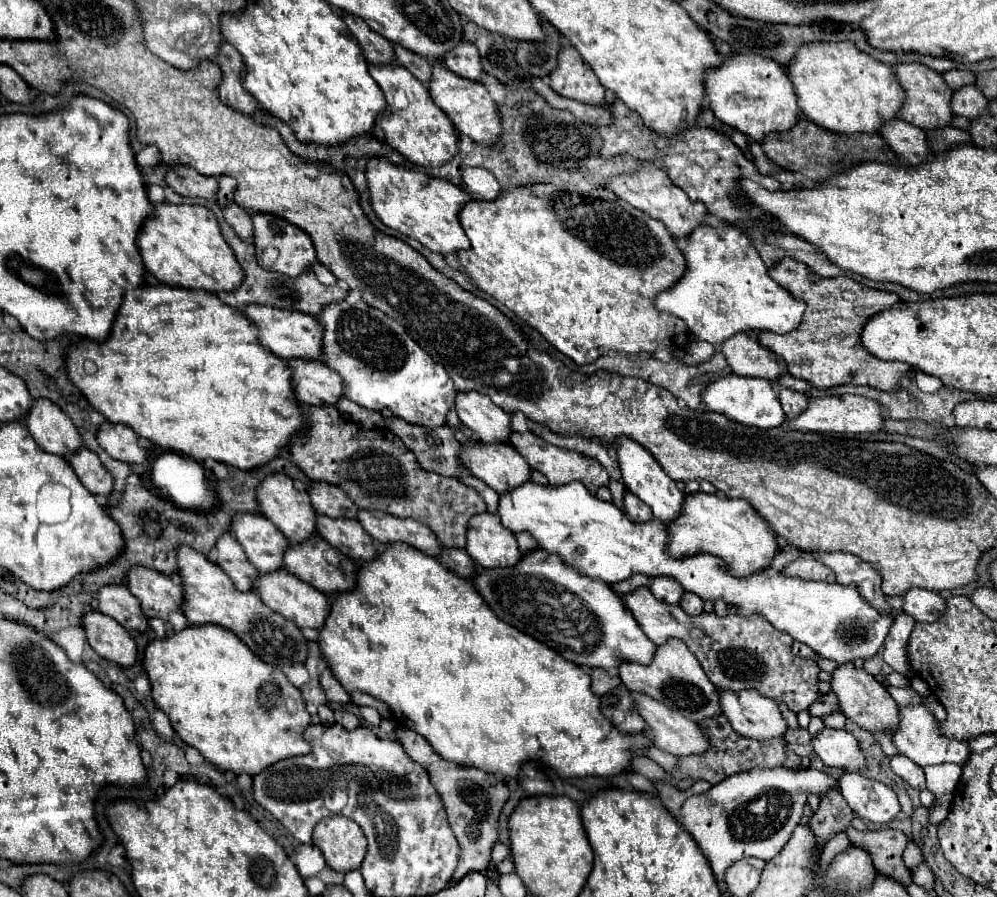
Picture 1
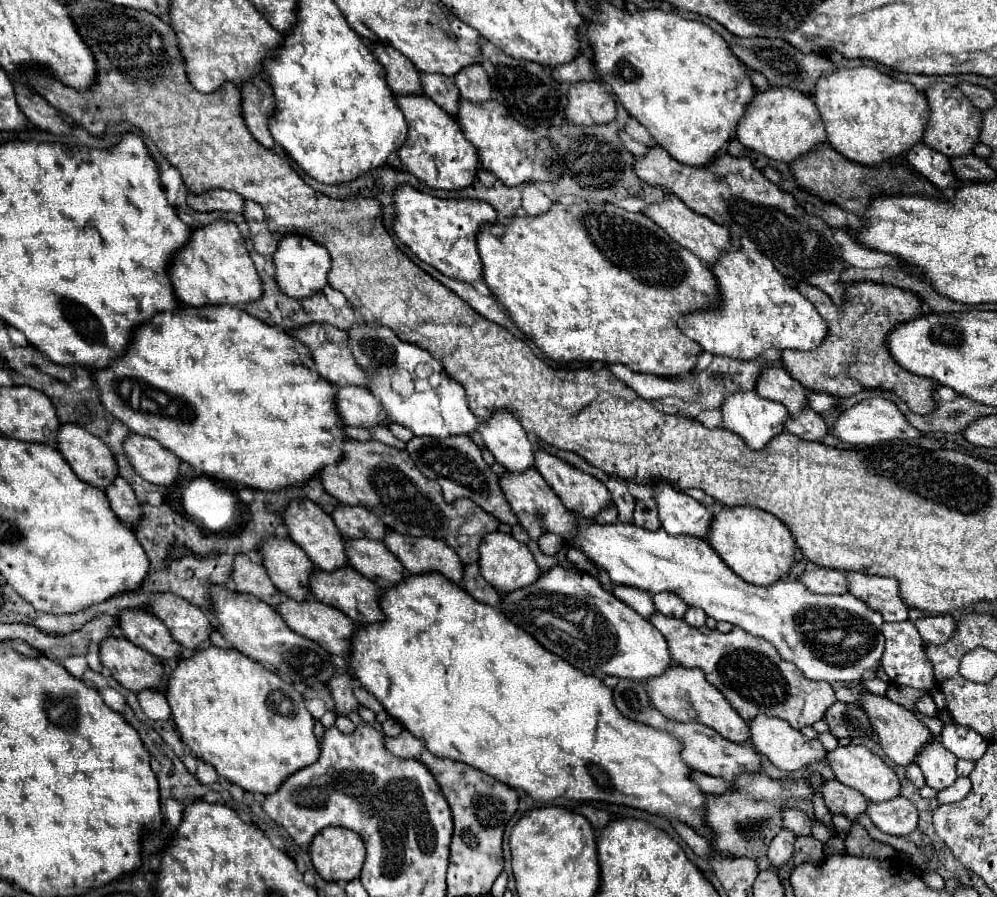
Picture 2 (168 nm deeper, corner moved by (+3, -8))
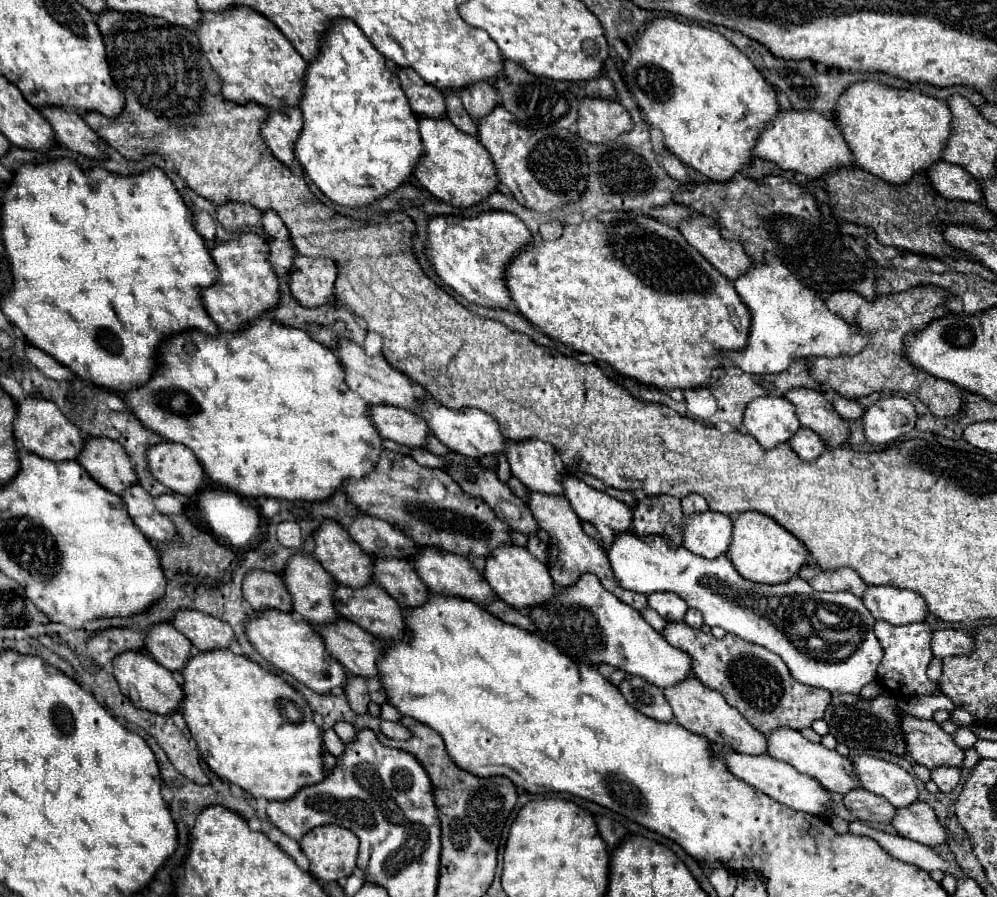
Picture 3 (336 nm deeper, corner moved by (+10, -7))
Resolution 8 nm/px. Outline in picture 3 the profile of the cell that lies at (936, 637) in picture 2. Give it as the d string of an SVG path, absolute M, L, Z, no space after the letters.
M932 630L932 652L936 658L968 654L972 648L972 634L964 630Z

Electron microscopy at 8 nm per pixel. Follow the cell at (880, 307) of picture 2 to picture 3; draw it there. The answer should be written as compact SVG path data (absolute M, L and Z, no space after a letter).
M914 286L898 294L880 294L876 296L876 300L868 300L862 294L850 292L850 290L840 290L830 294L824 300L828 310L844 318L850 326L862 328L870 340L866 348L862 348L862 352L854 356L842 354L836 358L818 356L818 358L806 360L808 374L818 384L830 386L834 392L842 394L844 398L860 398L860 396L868 396L872 392L882 392L882 390L888 390L888 392L904 390L904 392L914 392L914 396L918 396L928 406L932 416L936 418L952 416L952 412L958 412L964 392L946 380L934 378L910 366L902 354L904 336L912 330L924 328L934 318L940 318L944 314L946 298L948 298L948 292L936 286Z

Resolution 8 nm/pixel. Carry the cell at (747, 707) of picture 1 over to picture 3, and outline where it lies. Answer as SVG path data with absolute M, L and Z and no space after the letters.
M776 728L776 732L768 734L768 756L794 766L798 772L802 772L806 776L814 776L830 792L844 794L856 786L860 786L860 782L856 780L856 776L852 772L852 764L848 758L840 756L836 750L828 750L822 744L808 742L798 730L792 730L792 728Z

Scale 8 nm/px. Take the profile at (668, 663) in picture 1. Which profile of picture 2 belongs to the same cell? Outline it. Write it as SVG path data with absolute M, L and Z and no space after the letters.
M673 665L661 677L649 679L645 689L647 689L653 705L667 719L681 721L681 723L691 723L691 721L703 723L733 743L743 743L751 737L749 735L749 723L745 719L741 719L739 713L735 713L735 709L731 709L731 703L719 693L719 689L711 687L705 681L703 671L699 671L699 669L683 669L679 665Z

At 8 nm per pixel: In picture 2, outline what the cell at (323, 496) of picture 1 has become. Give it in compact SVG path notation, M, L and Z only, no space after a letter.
M339 505L331 513L337 529L347 539L383 539L383 533L387 527L379 517L375 517L369 509L363 507L351 507L351 505Z

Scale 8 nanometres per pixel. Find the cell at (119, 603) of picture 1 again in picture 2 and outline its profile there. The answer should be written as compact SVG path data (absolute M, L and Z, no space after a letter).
M125 609L119 617L119 627L131 643L153 653L159 659L167 661L181 657L181 645L171 639L171 633L163 621L153 617L149 611Z

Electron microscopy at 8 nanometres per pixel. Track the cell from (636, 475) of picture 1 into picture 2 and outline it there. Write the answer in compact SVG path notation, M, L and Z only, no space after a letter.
M657 481L657 485L651 485L649 489L659 505L659 519L667 533L707 539L715 517L711 507L705 507L681 491L675 491L665 481Z

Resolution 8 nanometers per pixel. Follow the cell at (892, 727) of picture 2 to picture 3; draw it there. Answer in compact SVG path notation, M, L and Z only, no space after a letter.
M904 712L898 714L898 720L906 742L906 756L914 764L922 764L928 770L938 766L962 766L962 748L958 748L950 734L942 732L934 720L922 720Z

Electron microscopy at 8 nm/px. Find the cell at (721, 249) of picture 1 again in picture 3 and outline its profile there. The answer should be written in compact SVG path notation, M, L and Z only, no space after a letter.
M774 256L766 258L764 264L754 264L744 274L740 274L734 282L734 288L742 302L746 304L750 312L750 334L748 342L742 350L726 352L726 358L742 368L744 372L752 374L776 374L786 370L794 358L814 358L814 356L840 356L840 354L856 354L866 346L866 334L858 330L856 326L848 326L842 318L834 316L818 292L806 288L798 278L792 276L792 272Z

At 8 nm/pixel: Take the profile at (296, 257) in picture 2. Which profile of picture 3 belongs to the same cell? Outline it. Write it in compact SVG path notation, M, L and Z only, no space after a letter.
M296 254L290 272L292 296L308 308L322 306L334 298L336 262L332 258L306 258Z

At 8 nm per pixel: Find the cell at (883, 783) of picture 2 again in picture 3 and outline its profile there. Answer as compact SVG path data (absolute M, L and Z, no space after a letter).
M866 754L854 756L852 766L862 788L886 798L892 806L904 808L918 800L914 776L910 776L904 768Z

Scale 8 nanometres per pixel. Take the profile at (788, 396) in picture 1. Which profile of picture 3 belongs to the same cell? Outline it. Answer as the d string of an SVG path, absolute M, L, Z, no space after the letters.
M800 428L792 440L790 440L790 446L792 450L796 450L796 454L804 460L812 460L812 458L818 458L826 448L828 448L828 442L816 434L814 430L810 428Z

